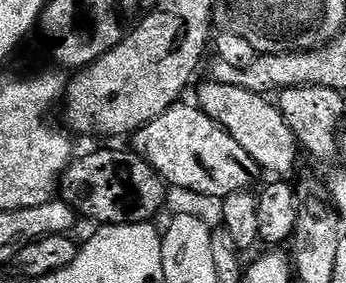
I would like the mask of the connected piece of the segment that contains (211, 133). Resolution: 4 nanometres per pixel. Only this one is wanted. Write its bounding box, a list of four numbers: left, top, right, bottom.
[134,103,261,199]

